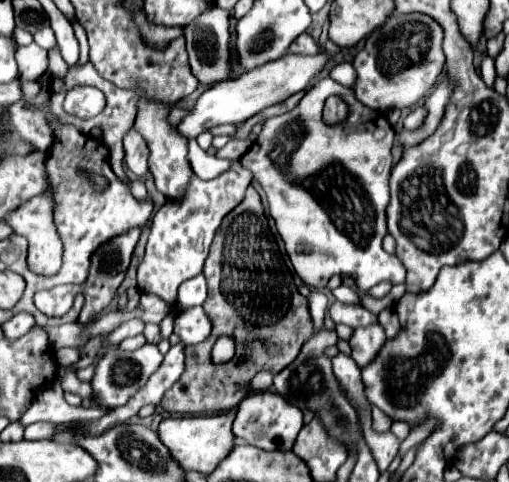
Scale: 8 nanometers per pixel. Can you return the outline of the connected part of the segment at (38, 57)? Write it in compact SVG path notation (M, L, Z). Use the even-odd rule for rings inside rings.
M36 43L28 47L20 47L16 51L16 63L20 79L40 79L48 69L48 51L38 47Z

